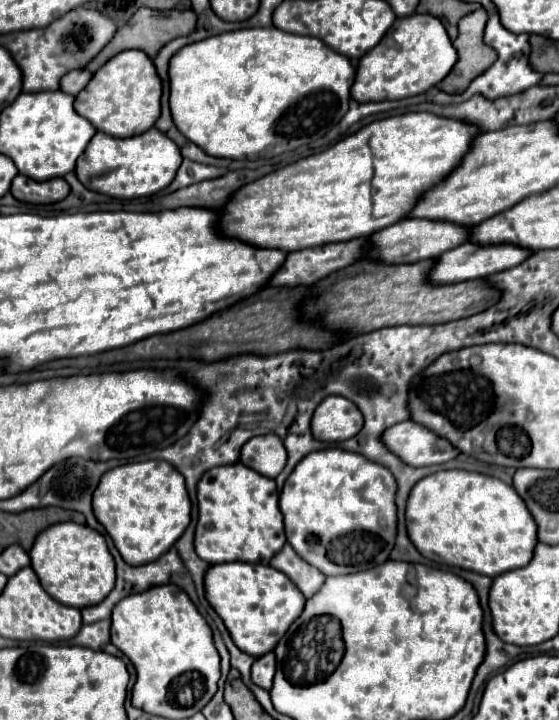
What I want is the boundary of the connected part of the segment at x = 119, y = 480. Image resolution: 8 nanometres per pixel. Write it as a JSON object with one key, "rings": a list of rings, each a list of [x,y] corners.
{"rings":[[[142,461],[106,471],[92,495],[96,519],[130,565],[150,563],[164,555],[190,523],[190,499],[184,477],[168,461]]]}

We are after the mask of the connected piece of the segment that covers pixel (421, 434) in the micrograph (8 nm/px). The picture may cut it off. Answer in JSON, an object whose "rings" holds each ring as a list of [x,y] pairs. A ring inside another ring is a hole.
{"rings":[[[402,421],[388,427],[380,435],[380,441],[388,447],[388,451],[412,467],[440,465],[458,455],[450,443],[438,439],[436,435],[430,435],[430,431],[418,427],[414,421]]]}

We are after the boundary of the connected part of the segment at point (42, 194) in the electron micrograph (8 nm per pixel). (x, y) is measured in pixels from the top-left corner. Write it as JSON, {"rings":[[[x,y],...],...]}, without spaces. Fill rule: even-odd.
{"rings":[[[16,175],[14,183],[10,187],[10,193],[24,203],[34,203],[34,205],[46,205],[46,203],[56,203],[62,201],[68,195],[70,187],[64,179],[48,179],[46,183],[38,183],[26,175]]]}

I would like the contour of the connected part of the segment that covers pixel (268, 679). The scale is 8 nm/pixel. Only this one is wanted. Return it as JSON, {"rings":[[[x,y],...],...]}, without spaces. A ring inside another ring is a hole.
{"rings":[[[266,653],[262,657],[258,657],[254,661],[252,667],[252,681],[262,687],[262,689],[270,689],[272,687],[272,679],[274,679],[274,671],[276,671],[276,659],[272,653]]]}

